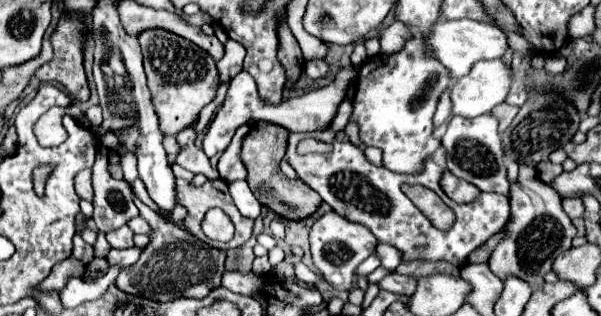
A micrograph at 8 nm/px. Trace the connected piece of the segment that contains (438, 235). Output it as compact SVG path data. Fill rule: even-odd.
M344 99L344 103L338 109L336 121L332 129L320 131L320 133L290 133L288 139L288 161L296 169L298 177L310 185L338 215L346 217L348 221L356 221L366 225L380 243L390 243L396 249L404 253L404 259L444 259L454 265L468 259L468 255L484 245L494 233L498 233L506 223L510 215L510 199L500 193L480 193L480 197L472 203L456 203L452 201L440 185L440 179L446 171L446 167L436 165L434 161L428 161L428 169L420 173L418 177L404 177L400 173L392 173L386 167L372 165L362 149L352 145L350 141L336 141L334 133L344 129L352 111L352 101ZM306 137L314 137L322 143L330 143L332 151L328 153L298 153L298 143ZM402 185L422 185L438 193L438 197L456 213L456 223L448 231L436 229L422 211L406 197L406 193L400 189Z

